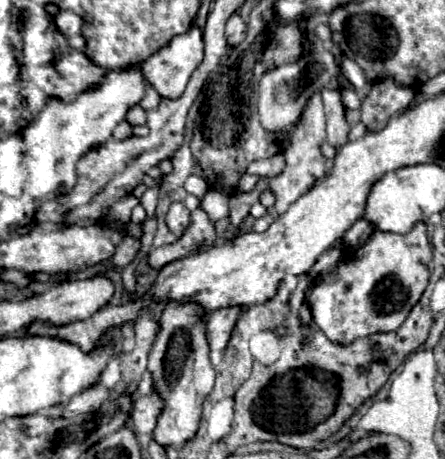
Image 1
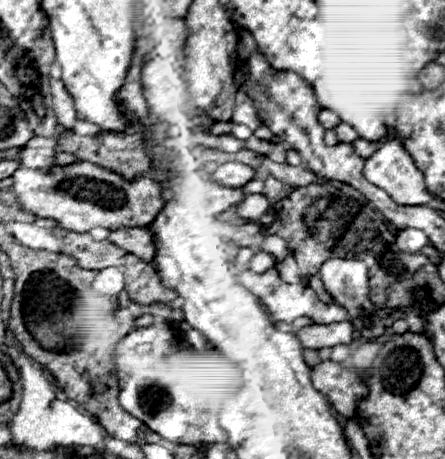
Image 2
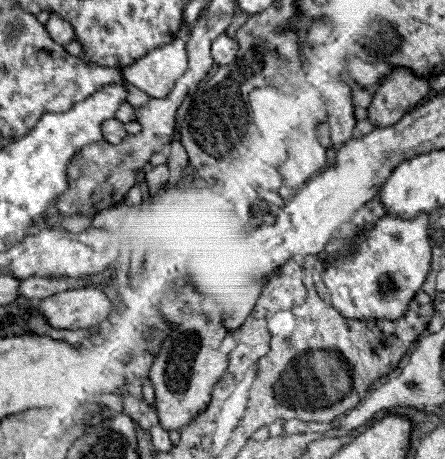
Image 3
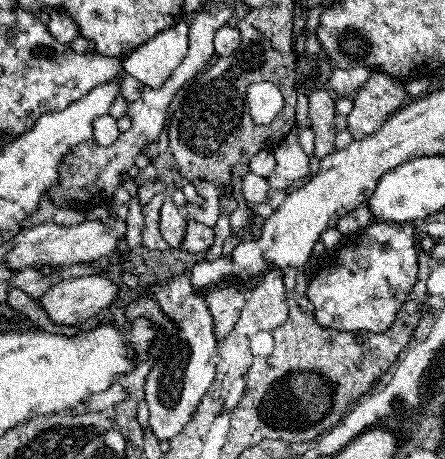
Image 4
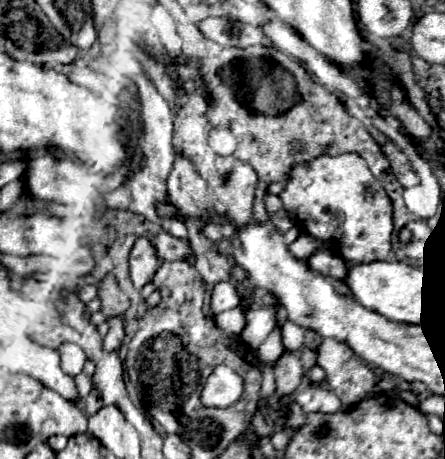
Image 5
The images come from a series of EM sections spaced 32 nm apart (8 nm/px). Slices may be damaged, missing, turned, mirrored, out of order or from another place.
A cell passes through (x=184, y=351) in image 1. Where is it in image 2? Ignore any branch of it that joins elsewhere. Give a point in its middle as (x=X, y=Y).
(x=78, y=196)

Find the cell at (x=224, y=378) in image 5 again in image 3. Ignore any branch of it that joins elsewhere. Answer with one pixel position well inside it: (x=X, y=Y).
(x=274, y=111)

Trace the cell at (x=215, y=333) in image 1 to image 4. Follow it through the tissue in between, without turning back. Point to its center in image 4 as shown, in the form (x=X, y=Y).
(x=225, y=307)

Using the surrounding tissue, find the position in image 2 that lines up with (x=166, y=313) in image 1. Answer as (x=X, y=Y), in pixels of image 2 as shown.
(x=141, y=182)

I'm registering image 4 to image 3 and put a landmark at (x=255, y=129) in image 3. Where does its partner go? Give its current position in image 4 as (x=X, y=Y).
(x=248, y=120)

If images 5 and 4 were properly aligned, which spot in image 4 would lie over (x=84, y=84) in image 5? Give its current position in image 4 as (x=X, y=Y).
(x=109, y=391)

